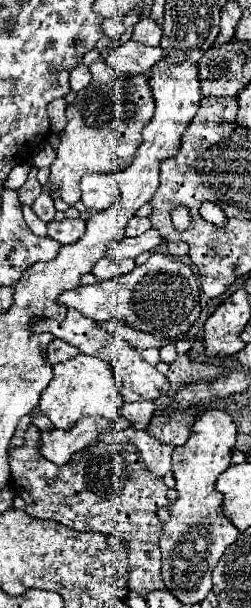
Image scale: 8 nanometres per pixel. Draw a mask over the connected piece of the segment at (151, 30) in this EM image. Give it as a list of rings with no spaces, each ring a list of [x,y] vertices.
[[[144,16],[136,22],[134,32],[132,32],[132,40],[138,40],[146,46],[158,46],[162,40],[162,26],[156,24],[150,16]]]

